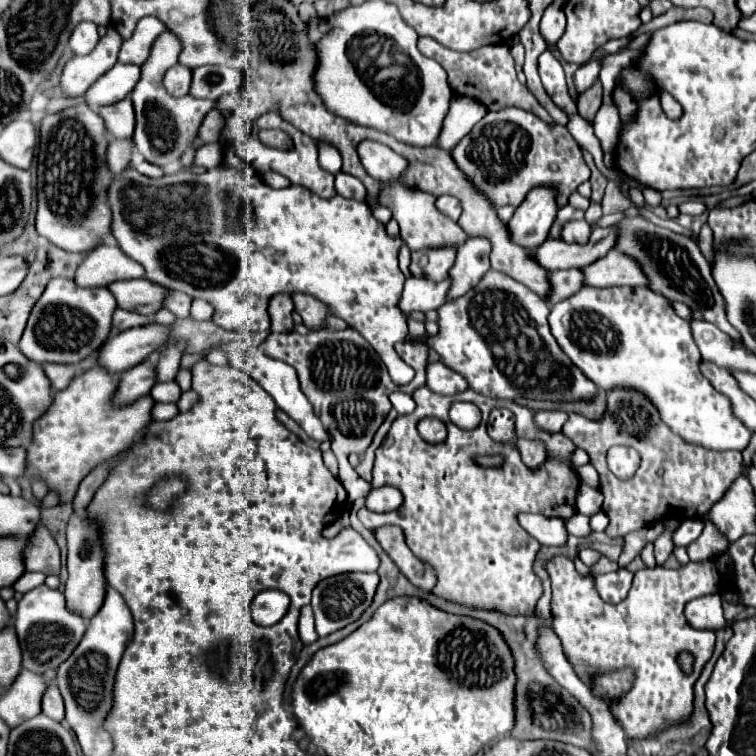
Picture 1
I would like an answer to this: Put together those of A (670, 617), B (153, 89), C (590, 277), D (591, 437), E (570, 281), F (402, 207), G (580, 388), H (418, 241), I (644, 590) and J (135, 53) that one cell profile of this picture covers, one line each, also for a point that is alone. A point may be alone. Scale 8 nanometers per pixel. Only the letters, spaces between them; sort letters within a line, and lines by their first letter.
A I
B
C
D
E
F H
G
J

